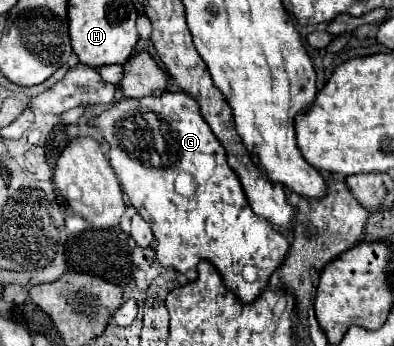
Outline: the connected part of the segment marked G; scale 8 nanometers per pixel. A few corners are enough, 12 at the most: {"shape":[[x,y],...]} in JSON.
{"shape":[[186,92],[92,124],[158,262],[254,302],[290,244]]}

